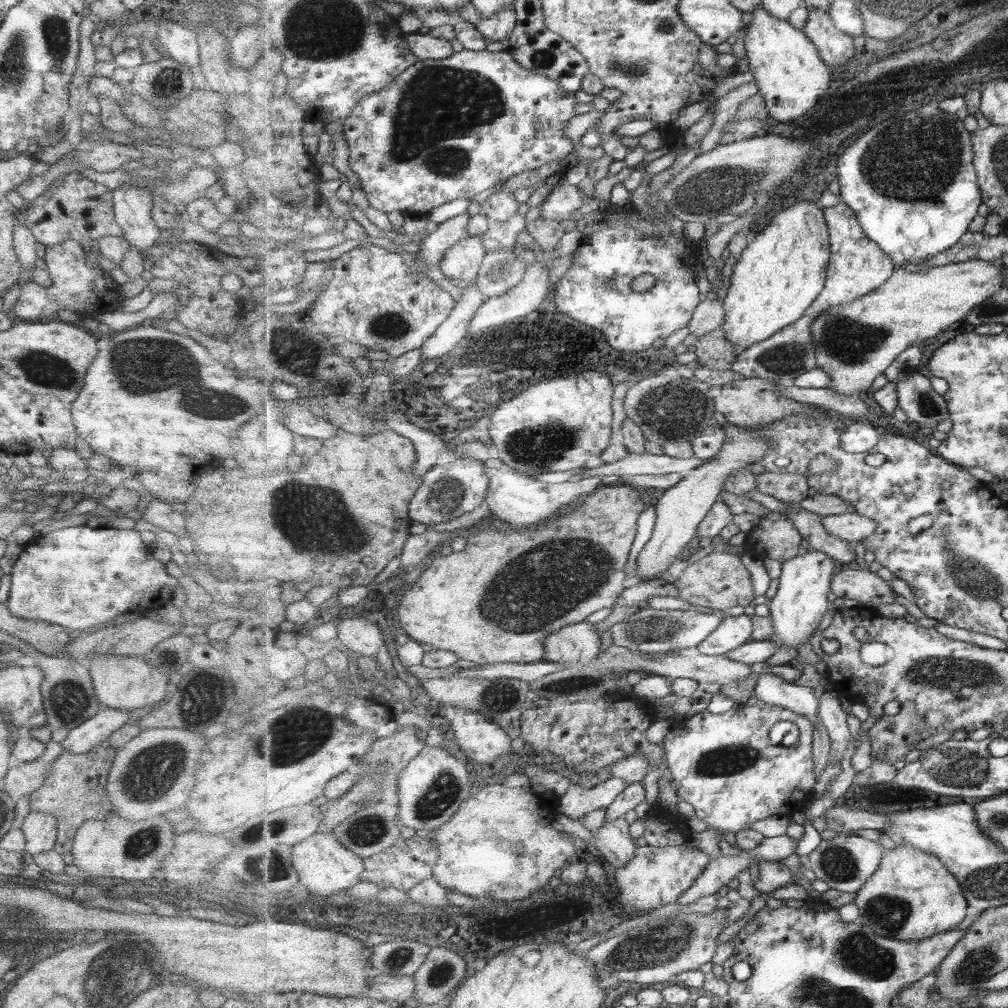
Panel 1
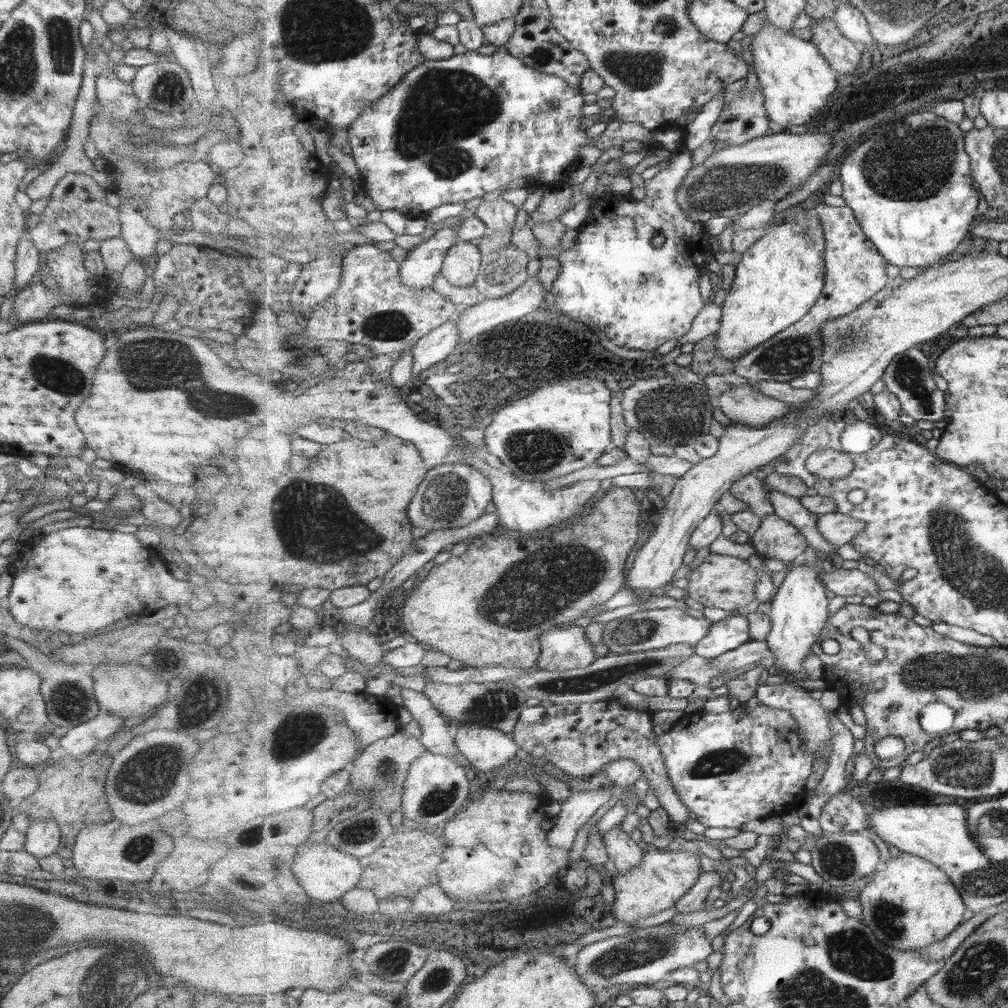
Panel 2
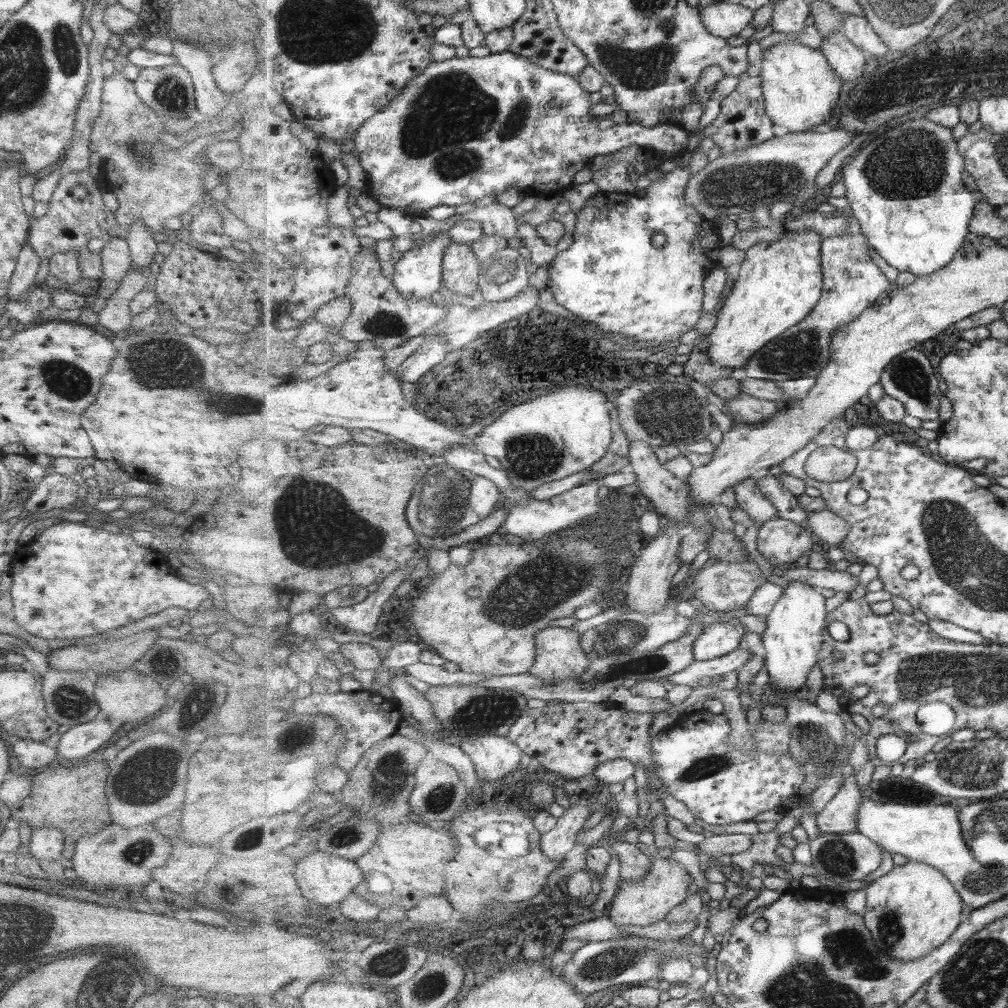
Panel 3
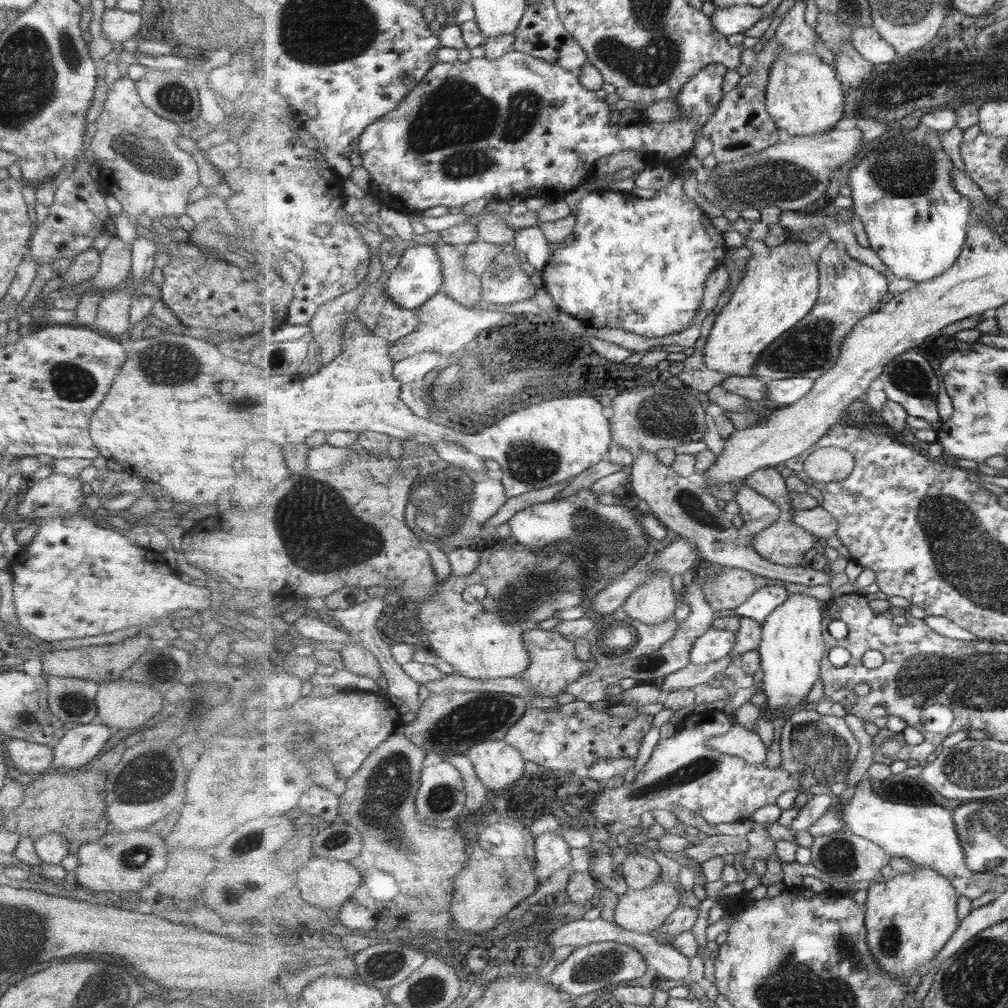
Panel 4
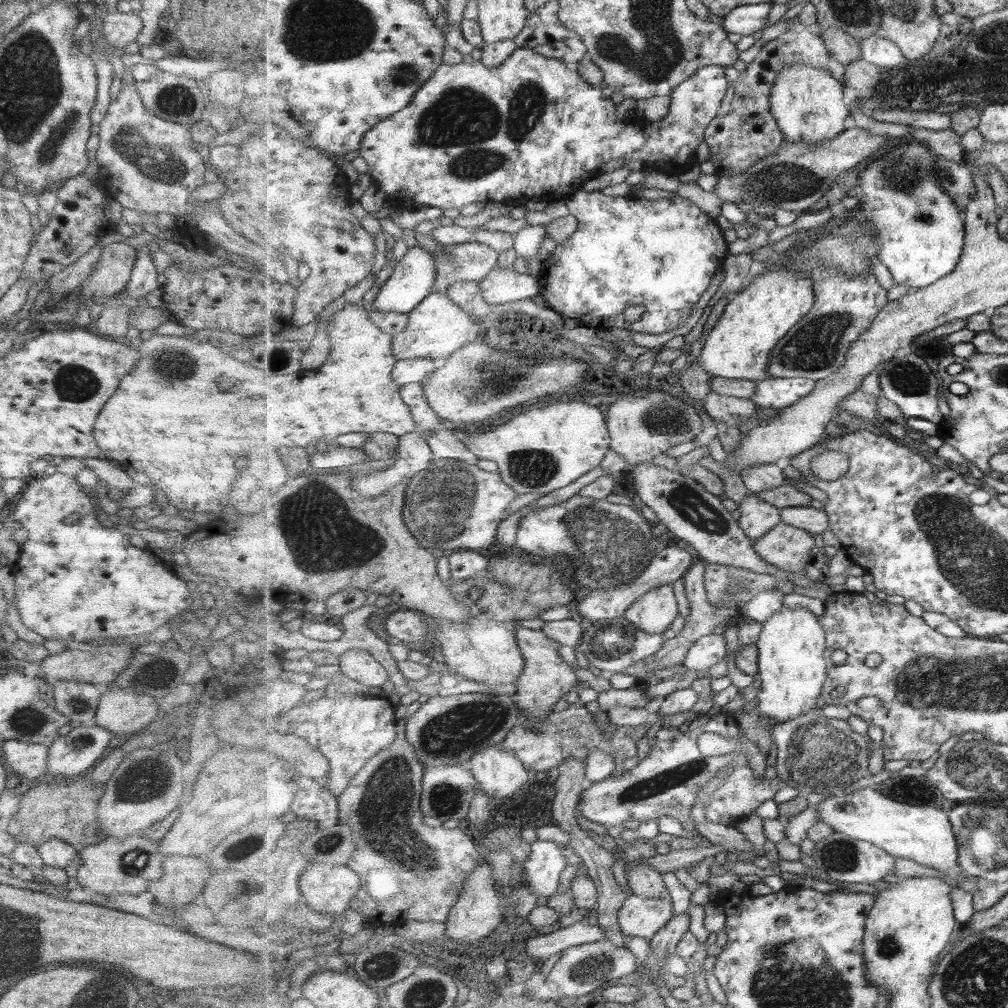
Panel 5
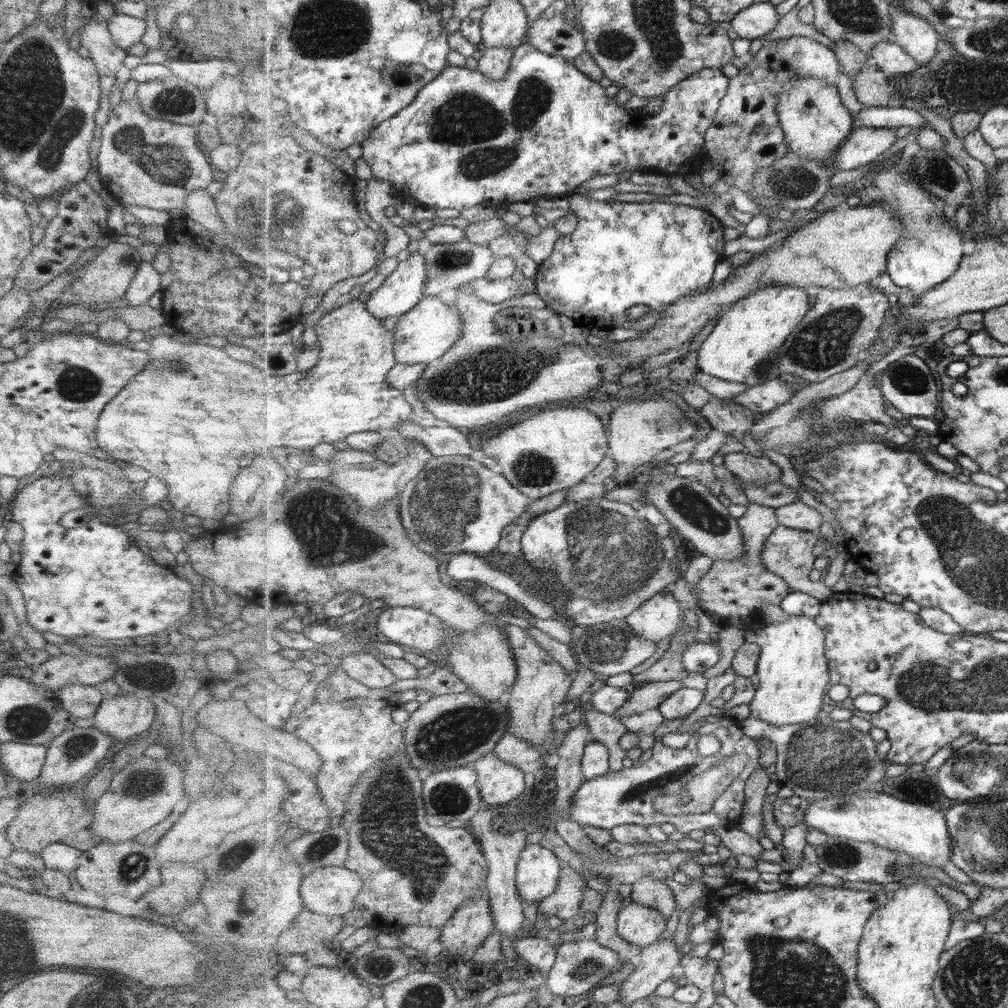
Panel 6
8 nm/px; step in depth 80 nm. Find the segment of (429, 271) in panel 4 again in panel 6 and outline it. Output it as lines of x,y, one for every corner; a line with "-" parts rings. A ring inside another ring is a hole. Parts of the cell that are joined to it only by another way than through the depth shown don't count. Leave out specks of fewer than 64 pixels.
419,253
410,255
405,261
400,262
395,272
386,277
382,285
372,291
370,297
364,302
367,310
381,320
392,316
400,317
411,312
424,299
424,288
427,282
425,266
427,266
427,260

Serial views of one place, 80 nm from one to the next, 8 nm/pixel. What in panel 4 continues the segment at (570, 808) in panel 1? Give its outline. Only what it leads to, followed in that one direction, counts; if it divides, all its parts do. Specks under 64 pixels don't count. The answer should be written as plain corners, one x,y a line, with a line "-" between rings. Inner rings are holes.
557,831
537,836
535,874
539,876
539,883
547,882
551,874
571,864
571,847

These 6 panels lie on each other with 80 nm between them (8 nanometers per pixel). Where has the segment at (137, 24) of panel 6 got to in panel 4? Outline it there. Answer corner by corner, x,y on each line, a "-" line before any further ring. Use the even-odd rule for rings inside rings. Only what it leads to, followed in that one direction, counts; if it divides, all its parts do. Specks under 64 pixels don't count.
116,7
104,9
100,27
104,37
111,44
122,44
128,38
137,38
137,32
142,25
142,18
138,14
123,12

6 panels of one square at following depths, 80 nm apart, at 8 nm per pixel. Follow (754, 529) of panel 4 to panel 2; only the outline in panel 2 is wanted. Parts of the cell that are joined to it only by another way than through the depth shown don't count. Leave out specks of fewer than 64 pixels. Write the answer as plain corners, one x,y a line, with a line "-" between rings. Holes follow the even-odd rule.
749,474
732,485
730,490
739,500
744,500
749,511
761,519
775,513
774,504
767,499
768,490
763,480

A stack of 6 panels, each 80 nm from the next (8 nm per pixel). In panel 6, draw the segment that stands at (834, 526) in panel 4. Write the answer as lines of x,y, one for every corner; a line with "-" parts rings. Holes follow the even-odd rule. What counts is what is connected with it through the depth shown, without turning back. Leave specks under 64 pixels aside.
794,502
776,509
776,515
781,525
789,528
798,528
805,531
818,532
823,524
821,512
803,504
803,502

